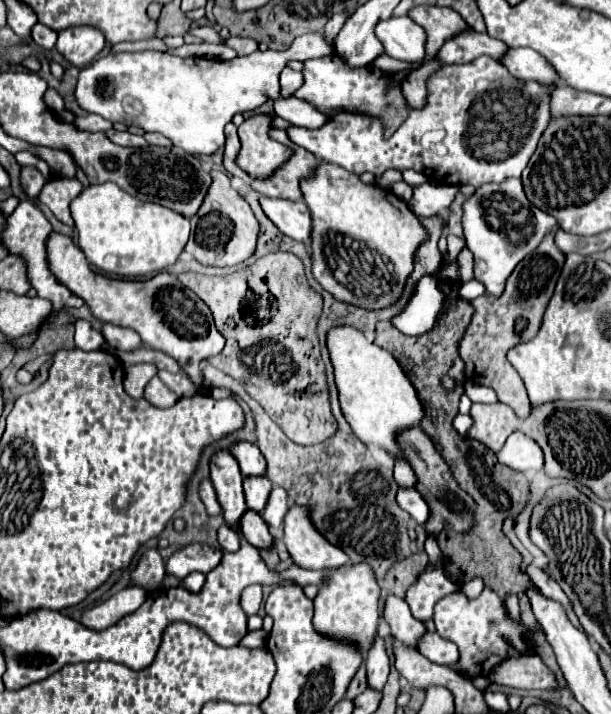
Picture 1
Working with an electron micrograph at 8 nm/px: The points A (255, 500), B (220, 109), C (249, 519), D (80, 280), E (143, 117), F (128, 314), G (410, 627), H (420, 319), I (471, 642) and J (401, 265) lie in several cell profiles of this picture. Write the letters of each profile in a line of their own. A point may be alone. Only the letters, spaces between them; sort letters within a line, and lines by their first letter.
A
B E
C
D F
G
H
I
J

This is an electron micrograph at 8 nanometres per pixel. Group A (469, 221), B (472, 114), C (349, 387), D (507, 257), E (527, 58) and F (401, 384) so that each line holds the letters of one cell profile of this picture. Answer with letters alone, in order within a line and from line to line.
A D
B
C F
E

